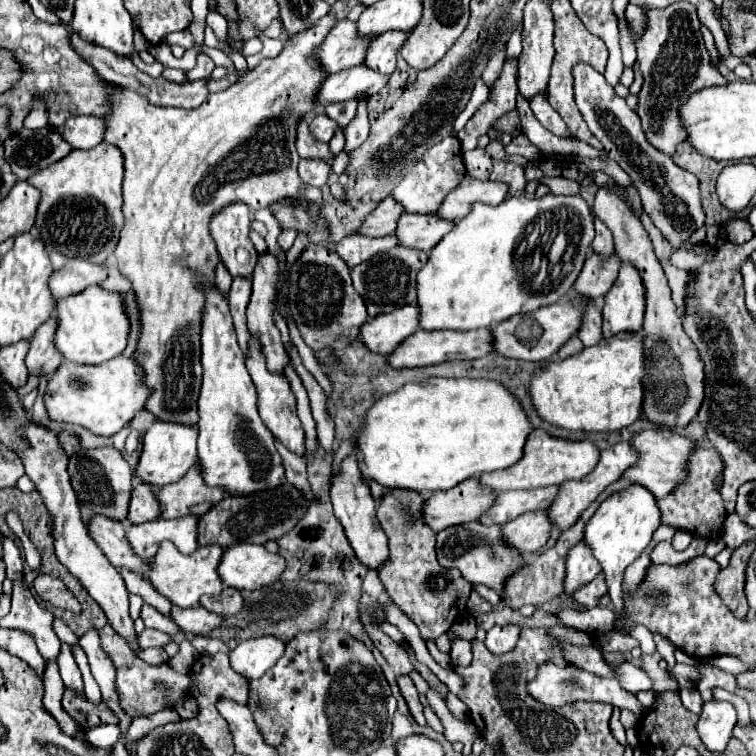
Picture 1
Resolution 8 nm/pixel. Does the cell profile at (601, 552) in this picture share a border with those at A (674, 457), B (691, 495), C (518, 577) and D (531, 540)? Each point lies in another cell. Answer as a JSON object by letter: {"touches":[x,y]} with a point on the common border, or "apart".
{"A":{"touches":[620,490]},"B":{"touches":[660,512]},"C":{"touches":[583,531]},"D":"apart"}

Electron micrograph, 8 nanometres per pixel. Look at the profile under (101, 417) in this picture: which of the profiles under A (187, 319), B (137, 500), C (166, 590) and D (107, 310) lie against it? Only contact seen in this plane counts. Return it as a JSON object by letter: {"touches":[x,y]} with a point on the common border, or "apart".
{"A":{"touches":[143,380]},"B":"apart","C":"apart","D":{"touches":[91,364]}}

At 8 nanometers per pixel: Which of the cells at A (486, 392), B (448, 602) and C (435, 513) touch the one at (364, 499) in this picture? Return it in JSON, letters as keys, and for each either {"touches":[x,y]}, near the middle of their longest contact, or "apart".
{"A":{"touches":[361,477]},"B":{"touches":[384,533]},"C":"apart"}

